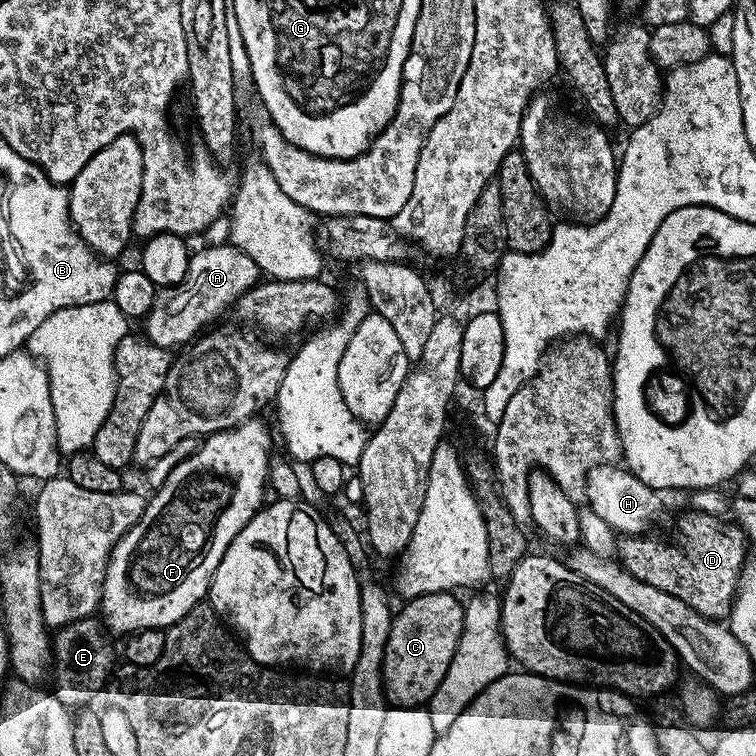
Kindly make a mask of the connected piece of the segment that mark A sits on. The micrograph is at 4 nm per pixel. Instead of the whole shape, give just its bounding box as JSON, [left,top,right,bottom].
[142,243,262,350]

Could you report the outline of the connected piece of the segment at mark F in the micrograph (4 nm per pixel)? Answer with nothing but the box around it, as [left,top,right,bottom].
[99,418,273,634]

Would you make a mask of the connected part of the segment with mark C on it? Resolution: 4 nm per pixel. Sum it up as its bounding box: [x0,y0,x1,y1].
[383,592,464,708]

